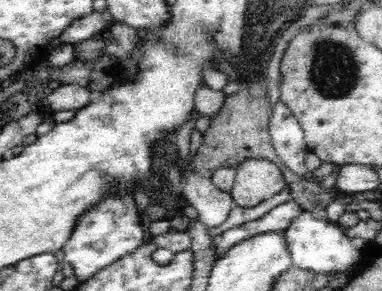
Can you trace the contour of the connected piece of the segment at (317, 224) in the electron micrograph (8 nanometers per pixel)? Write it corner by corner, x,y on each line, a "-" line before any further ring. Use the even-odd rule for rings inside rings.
304,210
299,217
296,217
292,223
285,229
287,248
292,256
294,266
301,270
310,270
318,275
326,273
354,273
366,261
366,255
362,257
362,249
354,249
352,238
348,237
342,227
328,219
316,219
312,212

